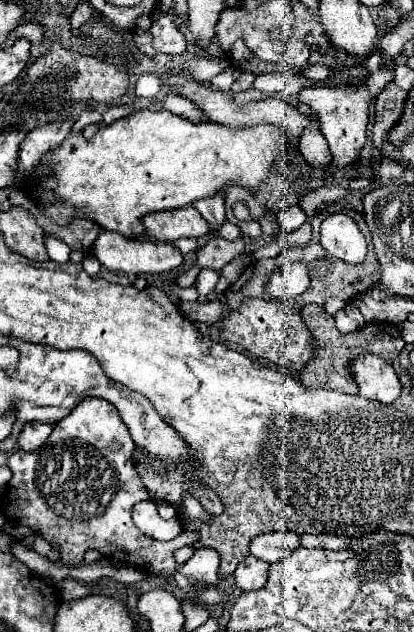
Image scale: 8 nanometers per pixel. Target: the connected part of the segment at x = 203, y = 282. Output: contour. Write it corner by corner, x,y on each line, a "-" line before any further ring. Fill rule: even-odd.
200,271
198,281
196,281
198,293
200,293
200,295
204,295
204,297
206,297
208,293
212,293
212,291
214,291
214,287
216,287
214,283
216,283
216,277
218,277
216,273
214,273
214,275
206,275
206,273
208,273
208,271

